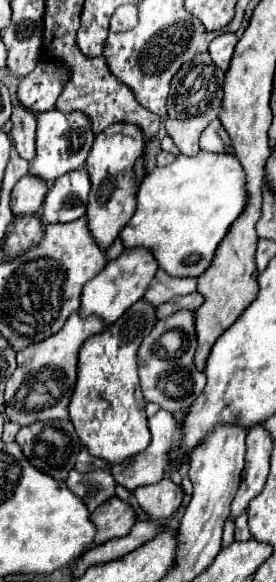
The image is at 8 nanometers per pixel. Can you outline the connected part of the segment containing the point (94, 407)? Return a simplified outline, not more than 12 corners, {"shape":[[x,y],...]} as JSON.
{"shape":[[138,301],[84,341],[70,421],[110,465],[150,443]]}

